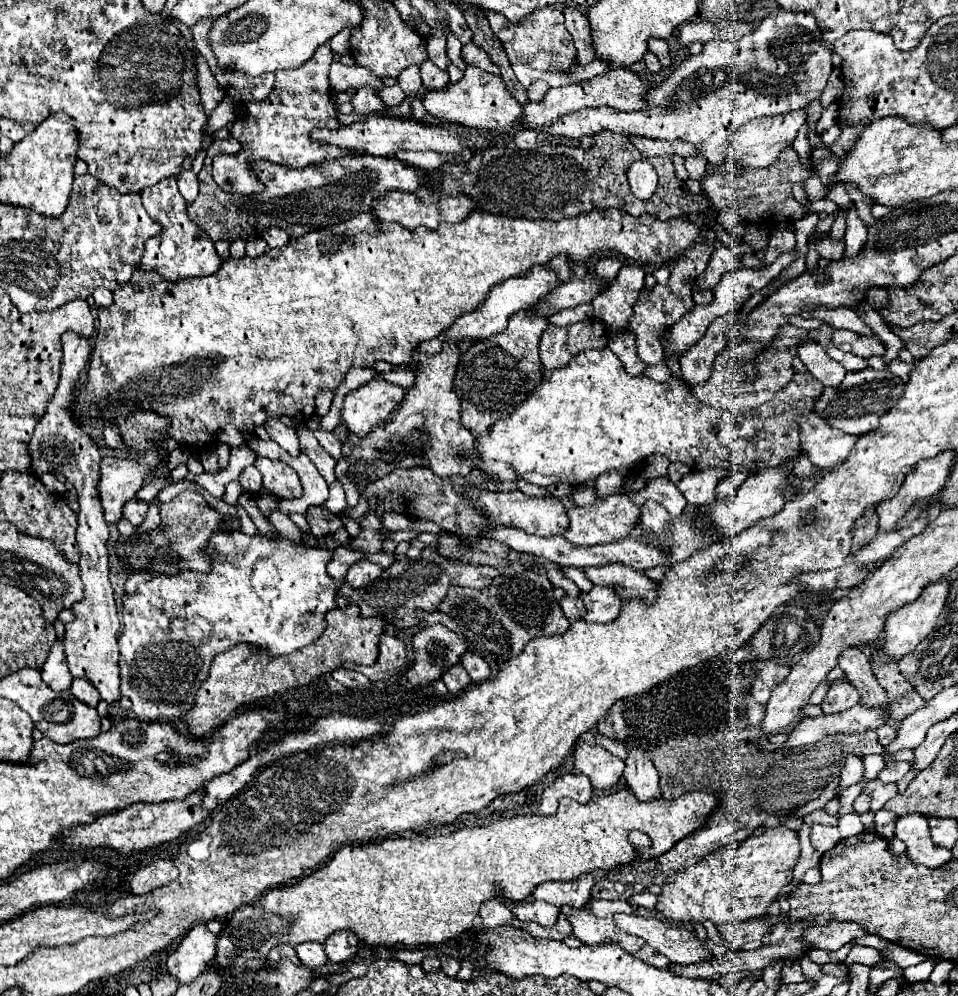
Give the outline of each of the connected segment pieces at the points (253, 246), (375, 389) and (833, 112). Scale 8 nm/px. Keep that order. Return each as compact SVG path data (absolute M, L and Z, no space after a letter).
M252 236L252 238L248 238L248 242L246 242L246 255L254 258L254 256L264 254L267 248L268 246L266 242L264 242L264 238L262 238L262 236Z
M370 380L346 396L342 422L356 436L366 436L400 406L404 392L406 388L386 380Z
M833 103L828 106L822 113L820 120L816 125L816 132L821 135L825 130L835 125L838 118L839 106Z

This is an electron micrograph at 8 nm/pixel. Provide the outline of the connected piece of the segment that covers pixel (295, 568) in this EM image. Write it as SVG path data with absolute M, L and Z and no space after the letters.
M214 532L210 536L206 554L210 558L210 572L176 572L172 576L160 574L160 576L154 576L152 580L144 582L144 584L138 584L134 594L124 596L124 632L118 638L118 644L120 644L120 678L122 678L120 692L122 692L122 696L130 698L132 710L138 716L138 720L162 720L166 710L168 710L172 720L184 716L194 706L194 698L196 698L196 692L200 690L200 684L204 684L204 680L208 678L208 670L210 670L210 662L212 662L214 654L224 652L238 642L250 642L250 644L264 646L270 656L290 654L290 652L304 648L304 646L312 644L314 640L318 640L326 628L326 612L336 608L338 584L326 572L326 566L332 558L332 552L326 548L304 548L302 544L294 546L286 538L270 540L262 534L256 534L250 538L242 532Z

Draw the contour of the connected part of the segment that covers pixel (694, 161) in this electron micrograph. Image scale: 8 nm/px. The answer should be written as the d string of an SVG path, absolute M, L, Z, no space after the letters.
M690 156L688 160L684 160L684 166L688 170L688 176L694 180L702 180L706 174L706 160L704 156Z

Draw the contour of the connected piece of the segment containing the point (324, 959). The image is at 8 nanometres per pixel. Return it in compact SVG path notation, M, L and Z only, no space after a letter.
M312 942L300 944L300 946L296 946L296 954L306 968L318 968L318 966L328 964L328 956L326 956L322 944L312 944Z

